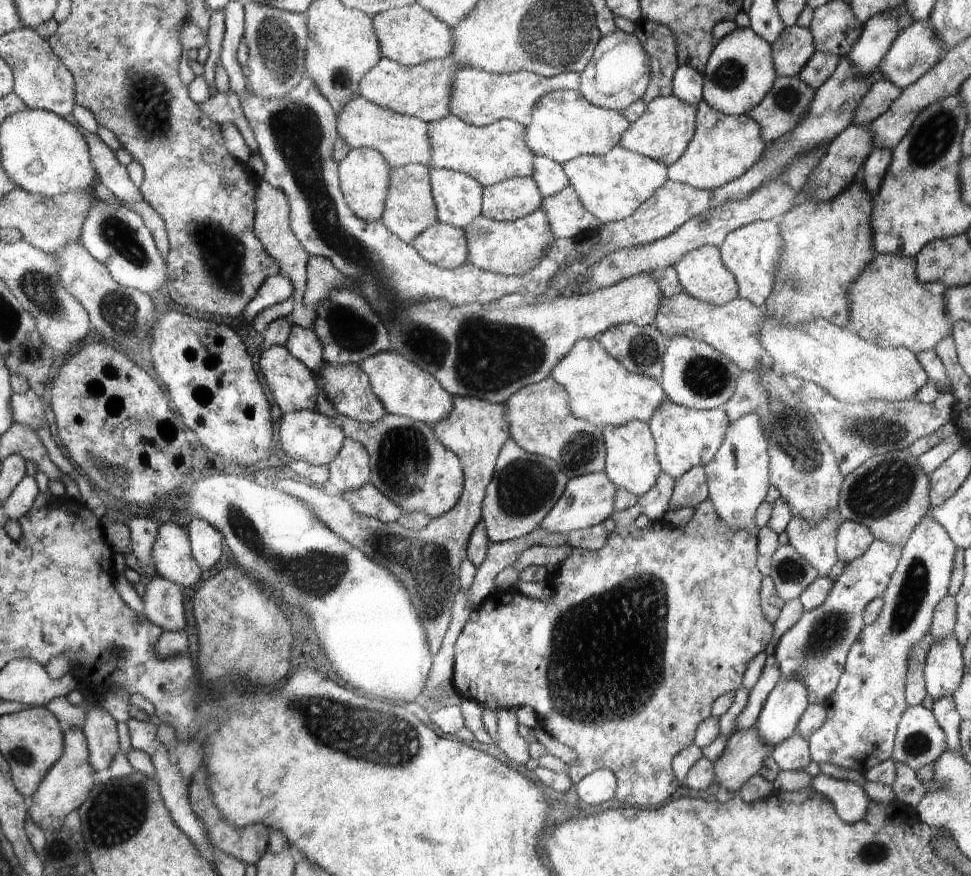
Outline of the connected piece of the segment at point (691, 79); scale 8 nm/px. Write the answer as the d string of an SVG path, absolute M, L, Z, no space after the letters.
M679 66L673 74L672 95L688 106L703 100L702 75L691 66Z

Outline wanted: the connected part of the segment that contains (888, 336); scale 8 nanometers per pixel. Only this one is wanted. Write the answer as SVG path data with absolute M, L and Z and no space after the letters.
M876 254L872 268L868 268L868 272L860 276L860 284L852 288L852 304L856 304L856 312L852 312L852 326L856 332L860 332L860 336L864 336L864 340L872 340L880 344L880 348L896 348L902 344L904 348L912 348L916 354L933 350L952 333L944 310L944 292L947 292L947 288L940 282L919 281L915 275L915 257Z

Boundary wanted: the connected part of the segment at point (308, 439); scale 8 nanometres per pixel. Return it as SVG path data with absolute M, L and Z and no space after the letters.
M298 410L283 414L277 422L277 444L291 461L302 461L312 466L329 466L339 454L346 436L343 427L327 416L313 410Z

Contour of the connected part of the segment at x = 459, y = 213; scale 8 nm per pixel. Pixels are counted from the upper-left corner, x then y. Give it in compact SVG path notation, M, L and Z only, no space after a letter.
M431 168L431 187L438 206L438 222L465 229L482 214L484 186L471 176L447 168Z

